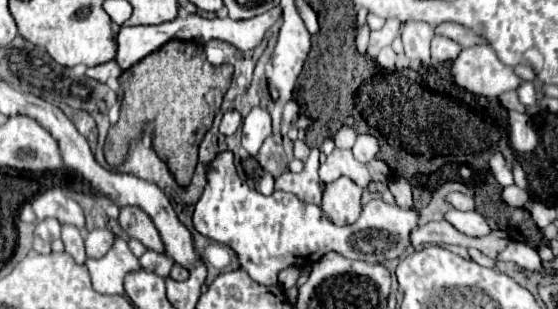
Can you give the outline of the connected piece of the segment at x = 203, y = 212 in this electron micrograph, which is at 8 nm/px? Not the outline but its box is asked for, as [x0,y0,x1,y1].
[194,151,418,285]

